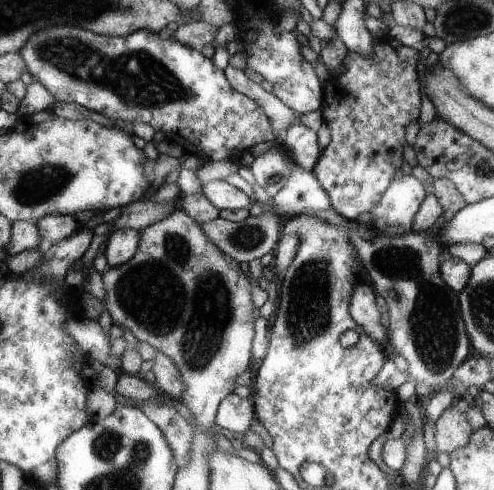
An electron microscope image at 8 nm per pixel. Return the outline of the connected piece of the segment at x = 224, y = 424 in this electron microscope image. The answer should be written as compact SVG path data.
M229 394L221 402L217 410L216 424L218 427L244 436L250 431L250 424L255 418L255 406L252 396L240 397Z

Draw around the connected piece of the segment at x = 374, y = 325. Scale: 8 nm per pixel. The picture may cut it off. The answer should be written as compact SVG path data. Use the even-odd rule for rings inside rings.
M359 281L354 287L352 300L349 304L349 310L352 317L357 321L358 326L366 334L369 334L378 343L388 344L388 331L382 325L382 312L376 305L377 294L370 284L364 284Z

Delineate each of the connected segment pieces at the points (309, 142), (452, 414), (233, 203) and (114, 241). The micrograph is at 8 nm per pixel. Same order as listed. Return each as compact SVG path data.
M299 121L286 129L281 143L290 160L302 168L312 170L321 157L316 133Z
M455 403L446 408L435 424L437 452L451 453L453 450L465 447L474 432L465 412L460 412Z
M216 181L203 186L203 194L216 208L228 210L250 209L254 202L240 189L226 181Z
M118 229L108 236L105 257L108 267L119 267L134 256L139 247L140 233L134 229Z

